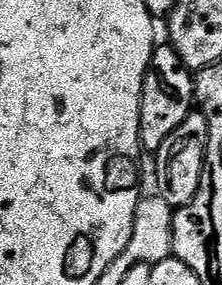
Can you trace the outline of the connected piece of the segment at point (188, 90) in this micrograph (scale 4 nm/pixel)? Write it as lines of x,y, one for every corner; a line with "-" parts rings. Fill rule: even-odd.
168,43
158,44
153,50
153,62
145,76
141,100
141,148
146,154
156,155
163,143
189,113
194,112
197,86
194,74

